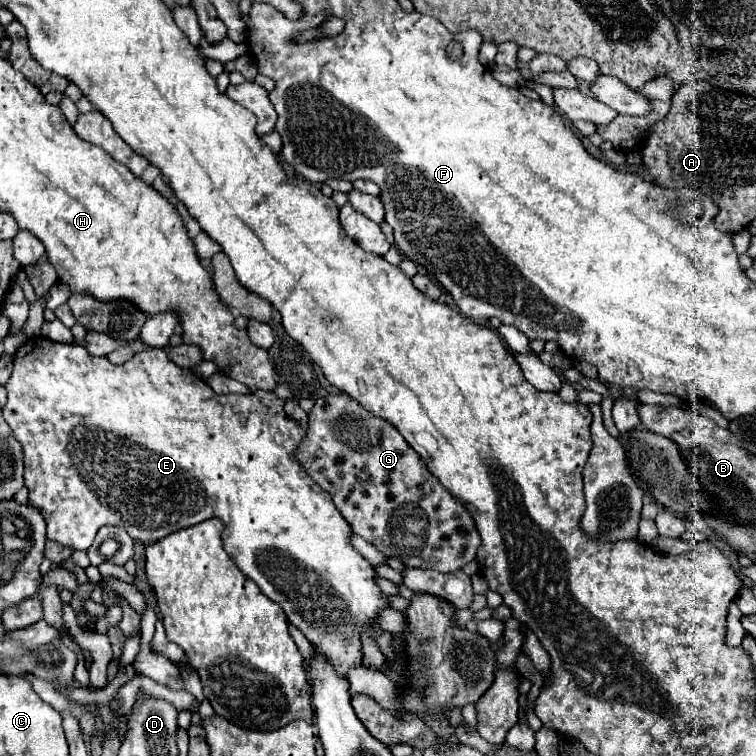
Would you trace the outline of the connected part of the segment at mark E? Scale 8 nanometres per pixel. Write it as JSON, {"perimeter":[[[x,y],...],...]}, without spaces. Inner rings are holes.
{"perimeter":[[[46,337],[28,339],[16,351],[14,371],[4,387],[8,391],[8,403],[2,409],[4,421],[12,427],[14,437],[22,445],[24,465],[26,465],[24,481],[30,491],[28,503],[42,513],[46,521],[46,529],[48,529],[48,539],[58,541],[60,545],[66,545],[72,549],[88,549],[100,527],[116,525],[116,527],[126,529],[132,539],[148,545],[148,543],[160,541],[162,537],[174,531],[188,529],[194,523],[202,523],[212,517],[218,517],[224,521],[225,525],[222,531],[222,541],[226,553],[236,561],[242,573],[248,575],[260,587],[260,591],[268,599],[276,601],[284,609],[288,621],[296,625],[300,631],[304,631],[308,641],[334,663],[336,671],[346,675],[352,665],[362,661],[360,631],[376,617],[380,609],[388,607],[388,601],[384,599],[382,591],[374,583],[376,573],[372,565],[350,545],[348,537],[352,529],[348,521],[344,521],[344,517],[338,513],[338,509],[332,503],[332,497],[328,497],[328,493],[324,493],[324,489],[320,489],[320,485],[316,485],[316,481],[312,481],[312,477],[308,477],[308,473],[304,473],[304,467],[296,461],[294,455],[304,439],[304,431],[284,413],[284,401],[278,399],[272,391],[254,391],[250,395],[238,395],[238,393],[218,395],[210,389],[206,381],[194,375],[192,369],[180,369],[178,365],[172,365],[164,349],[140,351],[130,361],[122,365],[114,365],[108,361],[108,357],[90,355],[86,347],[82,345],[56,343]]]}

